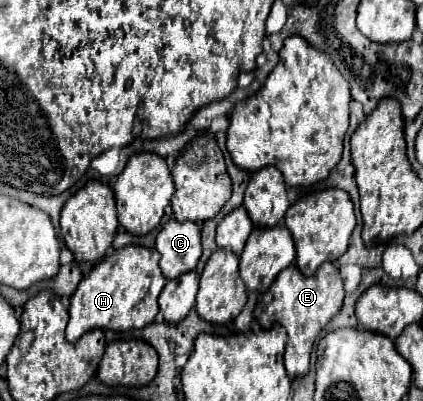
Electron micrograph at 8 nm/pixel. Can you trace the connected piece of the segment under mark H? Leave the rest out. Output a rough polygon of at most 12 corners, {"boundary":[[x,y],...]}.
{"boundary":[[123,246],[95,262],[69,304],[67,340],[151,324],[159,252]]}

